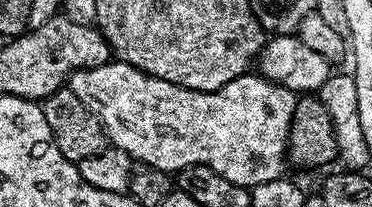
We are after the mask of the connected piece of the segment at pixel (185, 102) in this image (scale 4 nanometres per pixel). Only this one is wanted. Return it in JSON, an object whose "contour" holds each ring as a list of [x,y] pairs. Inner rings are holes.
{"contour":[[[113,59],[102,67],[80,69],[72,74],[70,88],[103,121],[109,142],[115,148],[126,151],[133,162],[158,167],[158,171],[169,175],[179,174],[194,165],[205,165],[218,171],[218,175],[225,179],[230,179],[230,183],[245,187],[270,183],[270,179],[285,176],[288,132],[297,94],[285,85],[276,85],[255,72],[245,73],[218,91],[203,93],[166,83],[138,71],[133,65]]]}

